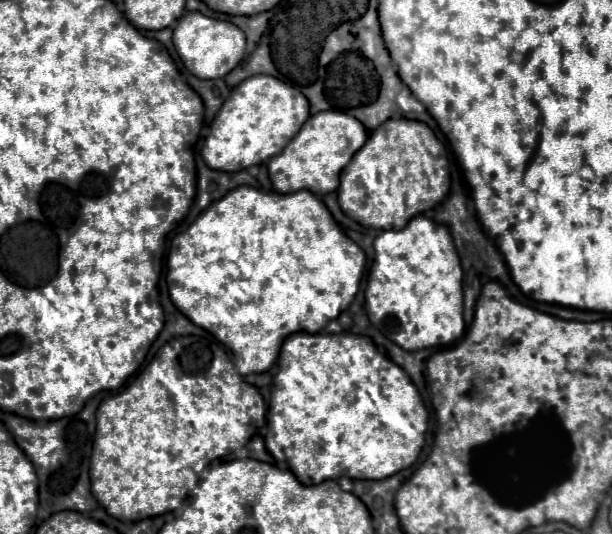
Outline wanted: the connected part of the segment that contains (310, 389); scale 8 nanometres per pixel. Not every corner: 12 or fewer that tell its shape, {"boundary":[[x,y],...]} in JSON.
{"boundary":[[294,333],[266,449],[300,483],[386,479],[428,412],[370,337]]}

